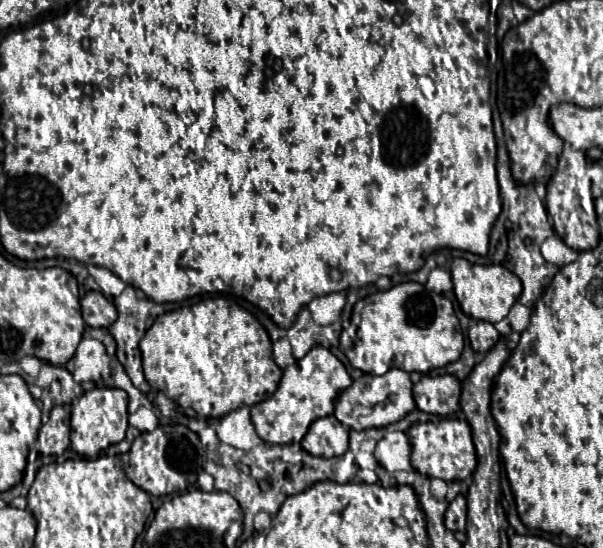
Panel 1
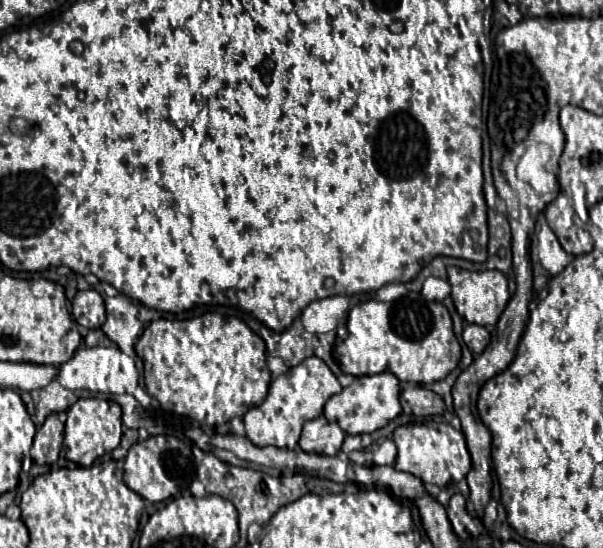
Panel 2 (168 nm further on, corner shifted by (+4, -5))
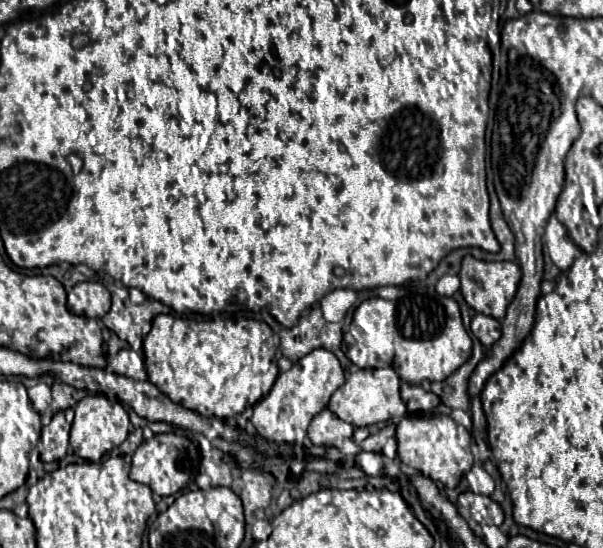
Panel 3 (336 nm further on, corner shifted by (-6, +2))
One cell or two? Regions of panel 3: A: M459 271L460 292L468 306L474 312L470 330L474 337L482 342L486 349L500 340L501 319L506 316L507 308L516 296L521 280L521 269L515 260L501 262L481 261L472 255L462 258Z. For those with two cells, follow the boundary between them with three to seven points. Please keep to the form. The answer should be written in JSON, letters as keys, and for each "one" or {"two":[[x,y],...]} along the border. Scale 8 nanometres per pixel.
{"A":{"two":[[474,313],[488,314],[500,320]]}}

